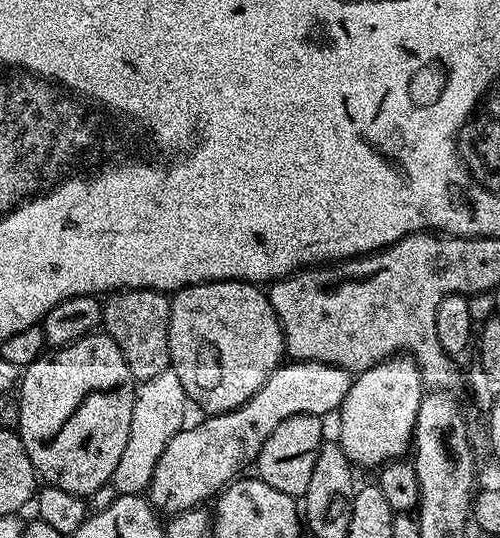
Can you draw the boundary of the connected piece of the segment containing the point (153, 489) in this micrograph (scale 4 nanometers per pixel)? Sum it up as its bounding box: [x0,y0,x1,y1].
[147,360,354,514]

